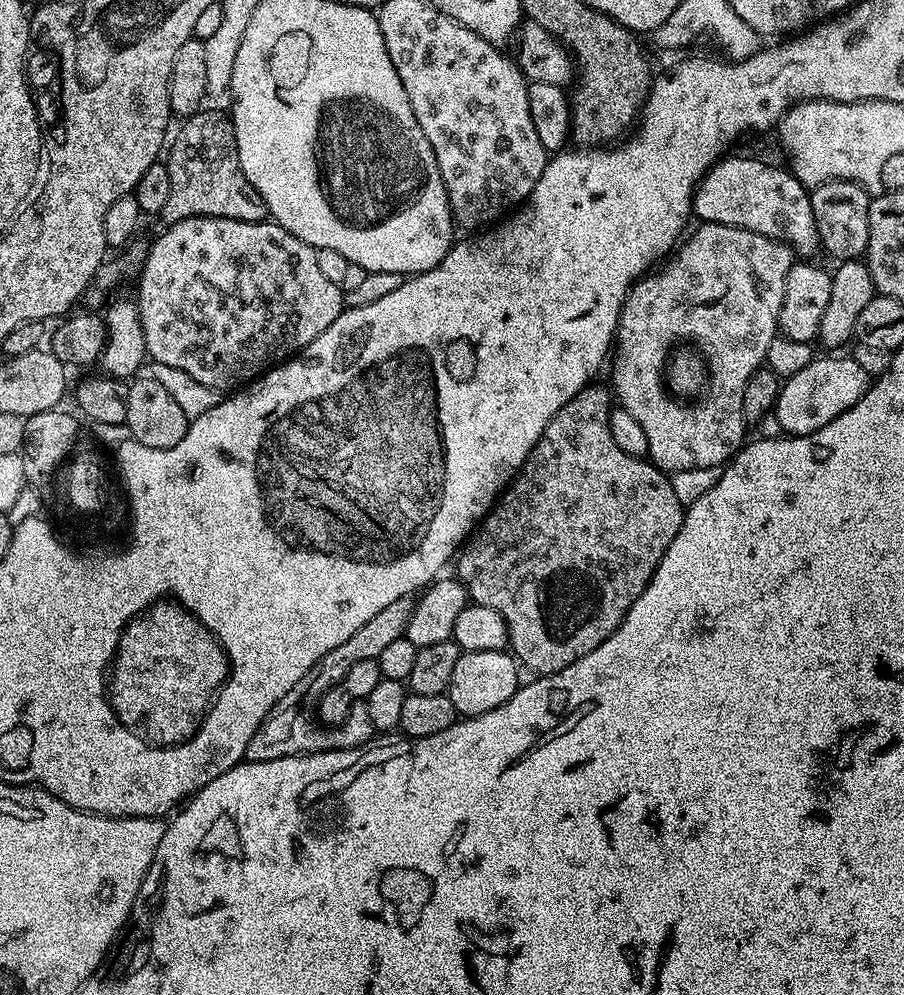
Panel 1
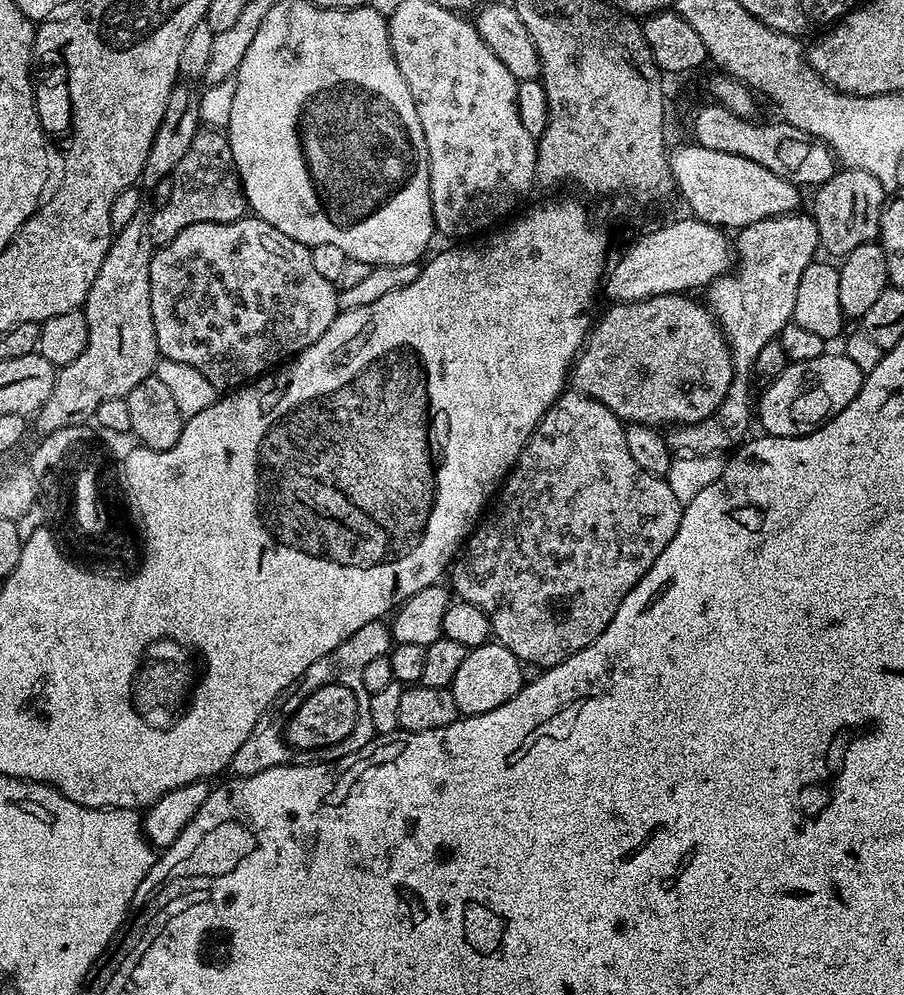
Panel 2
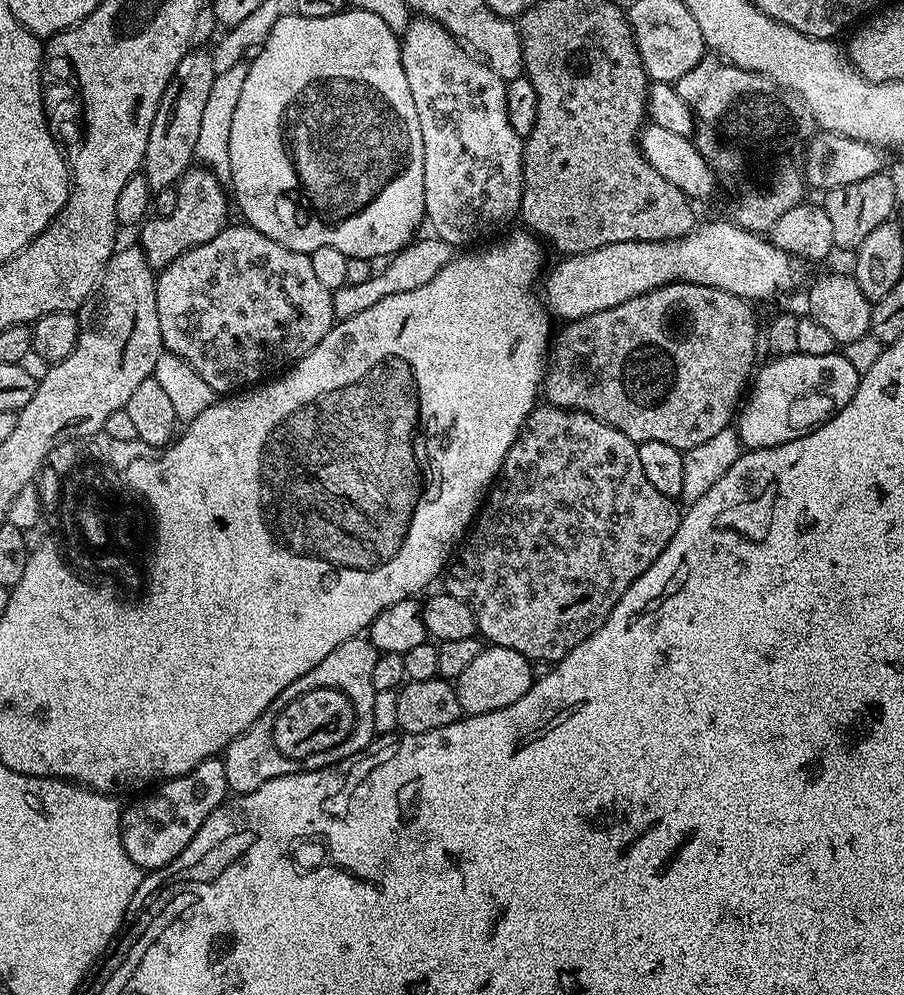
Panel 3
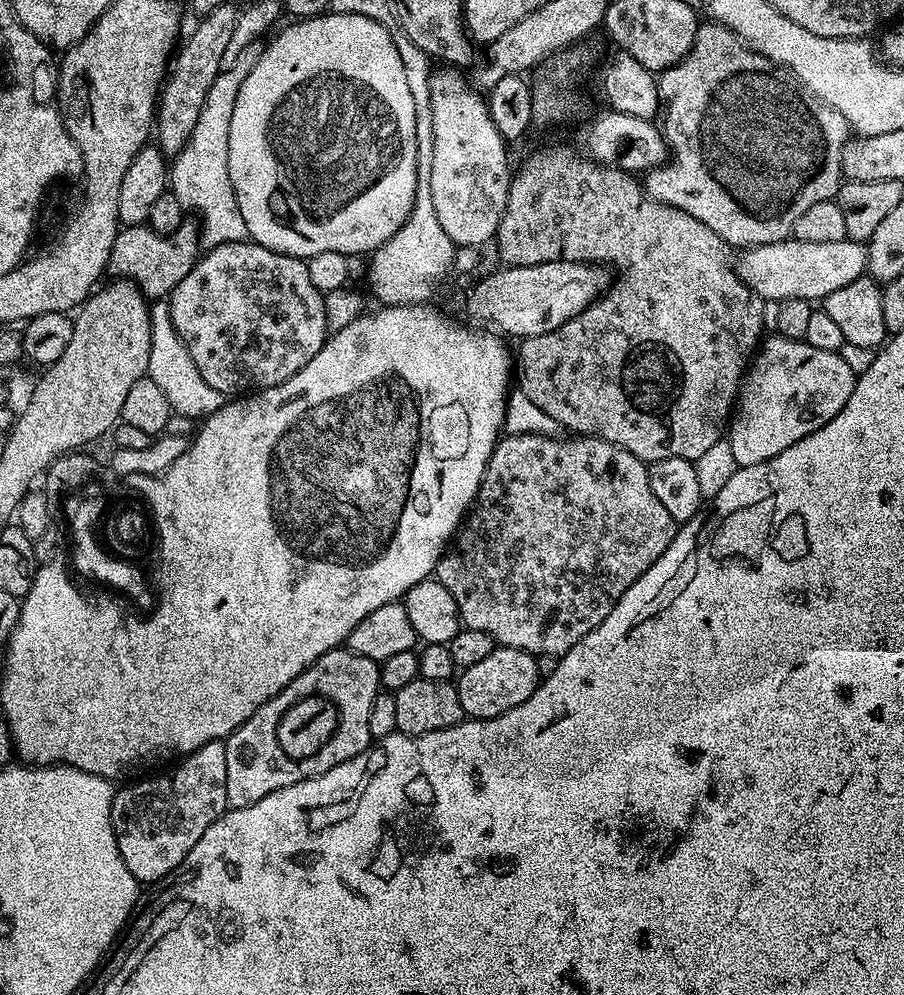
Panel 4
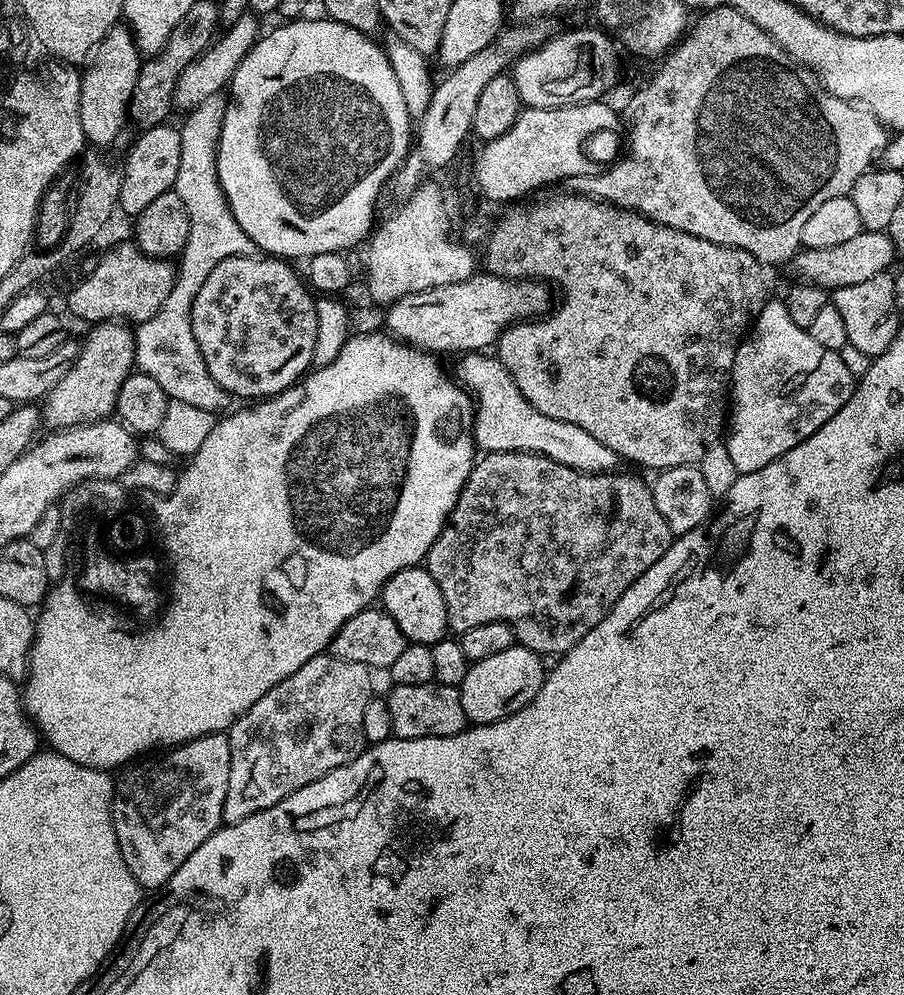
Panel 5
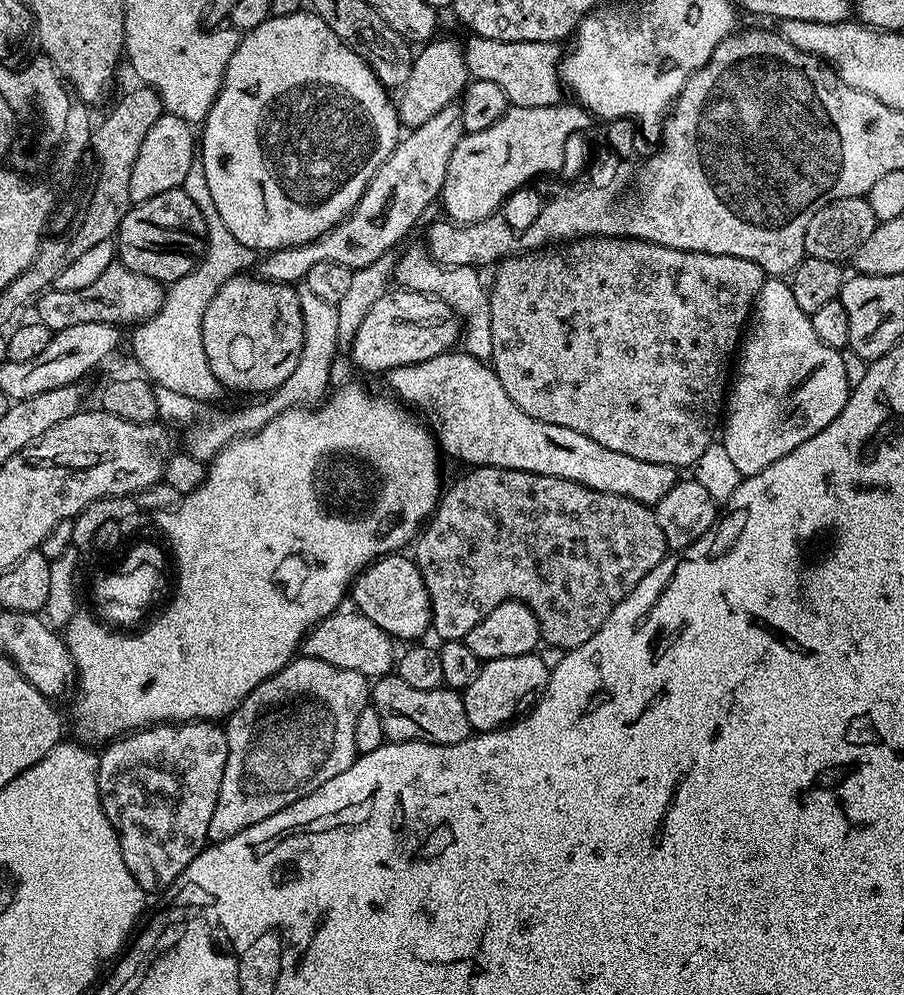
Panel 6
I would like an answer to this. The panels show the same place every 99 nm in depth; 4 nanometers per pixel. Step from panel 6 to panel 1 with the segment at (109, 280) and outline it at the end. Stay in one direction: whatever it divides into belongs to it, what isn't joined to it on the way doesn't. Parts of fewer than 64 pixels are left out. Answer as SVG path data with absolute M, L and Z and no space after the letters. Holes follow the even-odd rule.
M211 106L183 121L180 133L171 137L166 165L170 176L170 194L162 211L165 225L177 224L195 216L217 216L231 220L261 223L268 216L268 207L250 186L240 169L236 131L227 111L215 112Z

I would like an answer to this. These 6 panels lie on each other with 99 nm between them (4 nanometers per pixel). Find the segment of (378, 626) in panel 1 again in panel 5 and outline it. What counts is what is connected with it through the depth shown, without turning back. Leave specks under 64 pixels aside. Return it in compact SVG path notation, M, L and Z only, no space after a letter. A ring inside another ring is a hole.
M321 654L310 658L302 670L294 670L290 678L278 682L274 690L266 690L250 710L242 713L226 732L230 742L230 786L226 790L223 823L242 822L242 818L250 818L250 814L282 802L282 798L294 794L294 790L318 782L318 778L330 774L330 770L338 770L338 766L346 766L359 756L366 747L362 717L374 695L372 676L370 669L358 662Z

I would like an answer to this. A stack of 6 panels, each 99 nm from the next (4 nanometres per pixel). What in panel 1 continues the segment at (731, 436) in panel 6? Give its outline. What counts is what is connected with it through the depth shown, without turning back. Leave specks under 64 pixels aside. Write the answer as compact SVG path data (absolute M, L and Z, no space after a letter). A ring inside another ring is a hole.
M824 354L821 358L813 358L806 370L798 370L798 374L787 377L780 385L780 395L776 397L774 417L785 429L785 433L793 436L808 436L814 430L834 422L838 414L850 410L868 393L870 377L851 355Z

